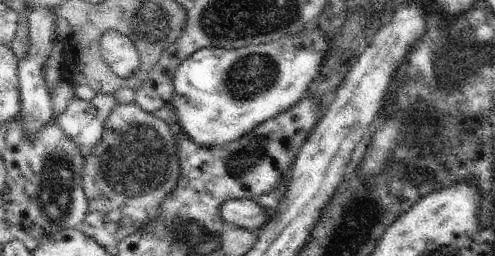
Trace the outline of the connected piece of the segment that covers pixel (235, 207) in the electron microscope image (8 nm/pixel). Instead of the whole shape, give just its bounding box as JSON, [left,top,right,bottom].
[220,199,268,230]

